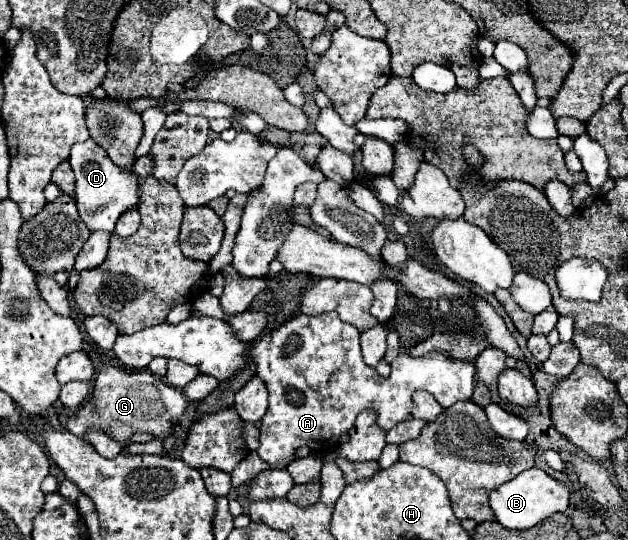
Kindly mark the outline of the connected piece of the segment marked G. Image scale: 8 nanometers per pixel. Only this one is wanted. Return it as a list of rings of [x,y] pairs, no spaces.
[[[102,366],[94,382],[92,398],[70,416],[66,428],[80,438],[84,438],[88,430],[98,430],[120,444],[128,444],[134,438],[134,434],[146,432],[152,434],[154,440],[160,440],[164,452],[168,454],[176,440],[174,424],[182,416],[186,406],[188,400],[180,388],[168,386],[148,370],[126,372],[116,366]]]

